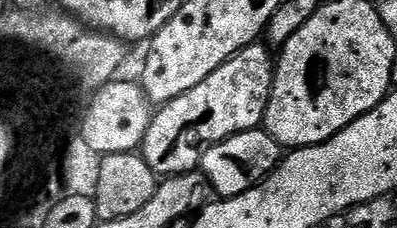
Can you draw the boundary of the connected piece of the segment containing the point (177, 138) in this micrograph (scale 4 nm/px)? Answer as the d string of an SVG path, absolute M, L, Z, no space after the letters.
M266 44L246 46L231 58L216 72L212 72L196 88L176 96L171 102L165 103L153 115L147 134L140 147L142 159L153 168L159 176L173 176L197 171L202 164L202 151L215 142L222 142L234 134L245 130L256 130L263 125L266 116L266 106L270 102L270 90L274 86L274 71L276 58L271 47Z

